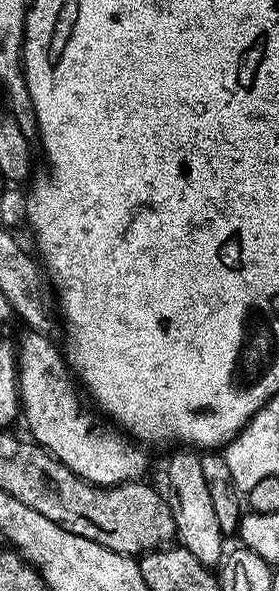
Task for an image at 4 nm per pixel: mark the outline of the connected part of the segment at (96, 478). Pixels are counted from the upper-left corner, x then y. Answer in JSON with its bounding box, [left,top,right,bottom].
[17,331,147,485]

